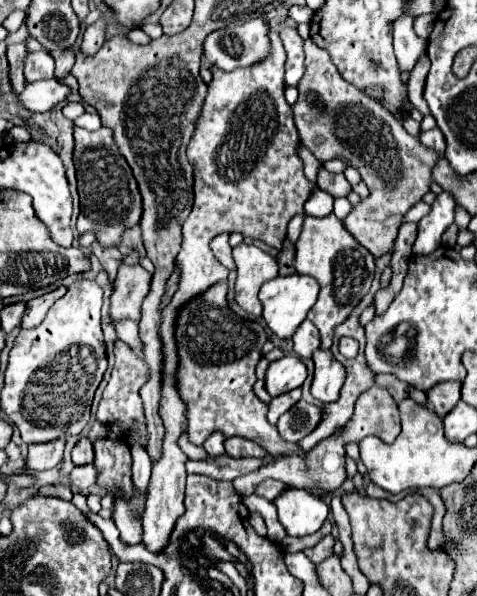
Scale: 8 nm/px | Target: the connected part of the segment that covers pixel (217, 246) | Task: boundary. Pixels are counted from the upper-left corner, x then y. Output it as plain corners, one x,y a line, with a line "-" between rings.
220,234
210,242
210,248
220,264
224,264
228,270
236,270
234,260
232,260
232,248
228,244
228,234

